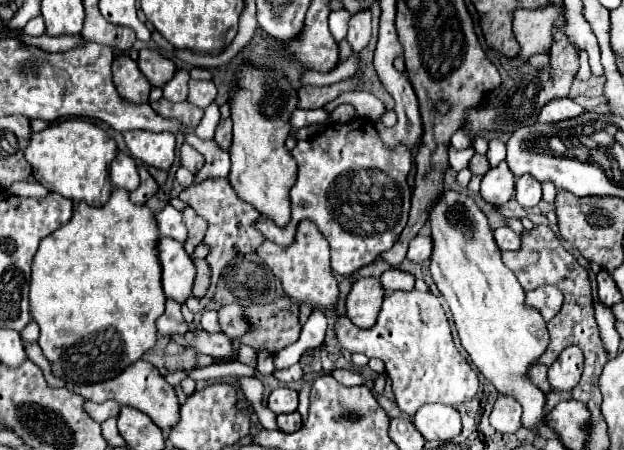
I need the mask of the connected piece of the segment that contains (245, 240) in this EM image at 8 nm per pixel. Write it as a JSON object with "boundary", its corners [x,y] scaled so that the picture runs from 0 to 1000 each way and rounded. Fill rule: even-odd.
{"boundary":[[[330,396],[327,404],[321,404],[321,413],[304,413],[304,418],[292,422],[285,440],[295,444],[298,453],[304,453],[314,467],[314,476],[333,493],[333,511],[330,511],[330,524],[324,538],[337,551],[337,564],[330,569],[330,582],[337,591],[337,653],[330,653],[327,662],[304,658],[298,667],[298,680],[308,693],[324,693],[343,653],[343,636],[346,636],[346,622],[349,622],[356,596],[381,564],[410,560],[413,547],[426,529],[420,529],[420,520],[413,520],[413,511],[410,511],[410,493],[417,484],[413,467],[407,467],[401,453],[388,449],[375,431],[375,422],[362,396]]]}

